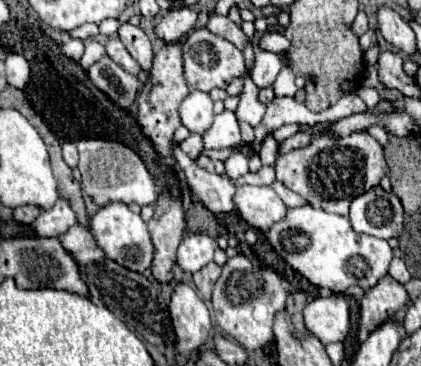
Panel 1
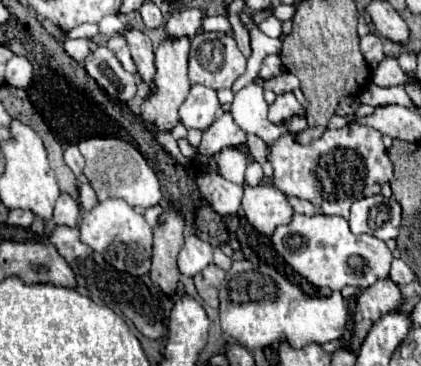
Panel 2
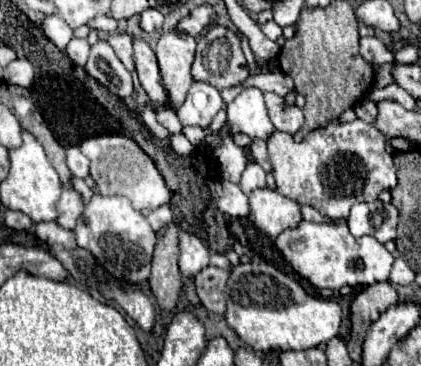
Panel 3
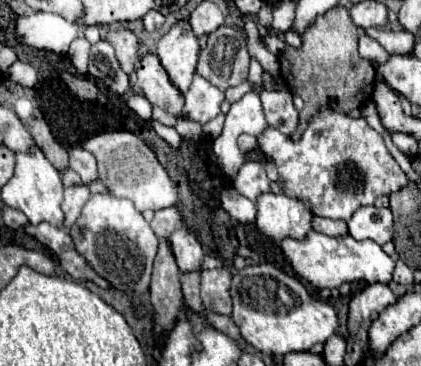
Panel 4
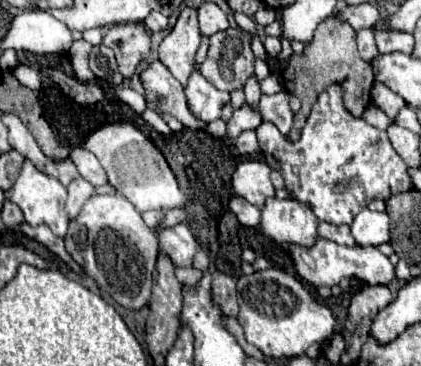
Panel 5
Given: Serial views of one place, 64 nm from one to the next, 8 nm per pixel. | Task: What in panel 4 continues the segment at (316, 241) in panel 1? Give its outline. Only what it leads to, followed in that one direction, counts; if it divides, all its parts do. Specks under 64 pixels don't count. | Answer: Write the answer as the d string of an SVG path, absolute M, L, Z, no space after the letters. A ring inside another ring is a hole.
M310 230L306 240L286 238L286 240L282 240L280 246L282 246L286 258L290 260L294 272L298 276L302 276L304 280L308 280L314 288L338 288L344 280L346 282L362 280L368 284L376 284L376 282L388 284L392 280L394 262L388 254L384 254L382 246L378 246L372 240L358 242L352 236L332 238L332 236Z

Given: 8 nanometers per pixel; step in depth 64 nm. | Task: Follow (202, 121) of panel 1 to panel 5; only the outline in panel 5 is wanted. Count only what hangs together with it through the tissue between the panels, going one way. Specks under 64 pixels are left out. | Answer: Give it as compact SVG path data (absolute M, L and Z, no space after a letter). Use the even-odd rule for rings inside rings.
M194 70L188 80L186 98L190 110L204 122L218 120L222 116L222 108L230 104L230 92L214 88L198 70Z

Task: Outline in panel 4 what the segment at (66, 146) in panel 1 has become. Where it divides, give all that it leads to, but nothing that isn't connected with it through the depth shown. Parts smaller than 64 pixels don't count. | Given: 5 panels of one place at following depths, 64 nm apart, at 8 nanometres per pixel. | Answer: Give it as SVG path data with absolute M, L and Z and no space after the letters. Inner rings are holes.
M74 146L70 150L70 168L80 174L84 184L90 184L90 182L98 180L96 158L90 152L86 152L84 148L80 148L80 146Z

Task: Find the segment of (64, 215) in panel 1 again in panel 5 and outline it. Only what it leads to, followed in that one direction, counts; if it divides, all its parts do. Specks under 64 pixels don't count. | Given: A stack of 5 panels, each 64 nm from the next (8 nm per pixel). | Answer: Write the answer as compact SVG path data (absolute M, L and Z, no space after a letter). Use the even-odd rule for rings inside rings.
M82 176L72 180L68 184L68 200L66 200L66 210L70 214L70 218L74 218L80 208L84 206L84 202L94 194L94 186L88 184L88 180L84 180Z

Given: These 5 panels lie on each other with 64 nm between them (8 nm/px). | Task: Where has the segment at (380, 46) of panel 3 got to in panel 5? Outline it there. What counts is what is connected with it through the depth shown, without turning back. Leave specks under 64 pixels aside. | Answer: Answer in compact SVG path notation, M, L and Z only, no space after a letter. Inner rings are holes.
M374 28L358 30L356 42L358 42L360 56L362 56L366 62L370 62L374 56L378 56L378 48L376 48L376 40L374 40Z

